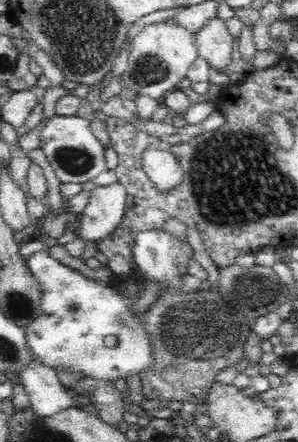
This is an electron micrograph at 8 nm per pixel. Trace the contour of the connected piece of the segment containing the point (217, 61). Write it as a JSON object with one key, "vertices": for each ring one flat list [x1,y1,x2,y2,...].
{"vertices":[[218,16,213,17,213,20,208,20,196,33,196,48,198,48,198,57,204,58,212,69,216,68,218,72,228,70,227,66,231,63,231,55,233,43,235,42,226,28,226,22]]}

